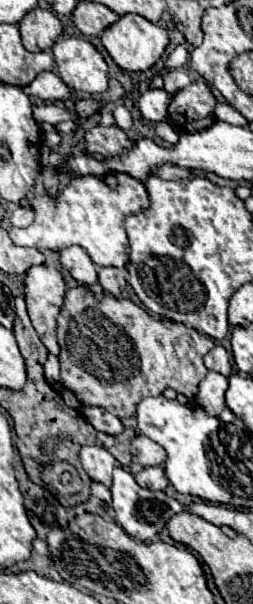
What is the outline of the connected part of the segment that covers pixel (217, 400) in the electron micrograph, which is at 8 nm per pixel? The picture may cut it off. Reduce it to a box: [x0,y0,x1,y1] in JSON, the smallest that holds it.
[196,371,228,415]

